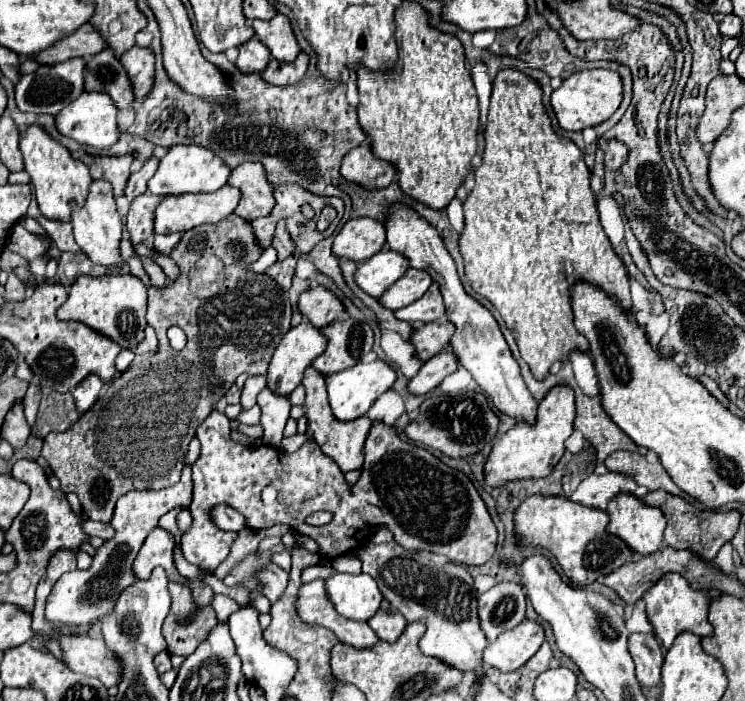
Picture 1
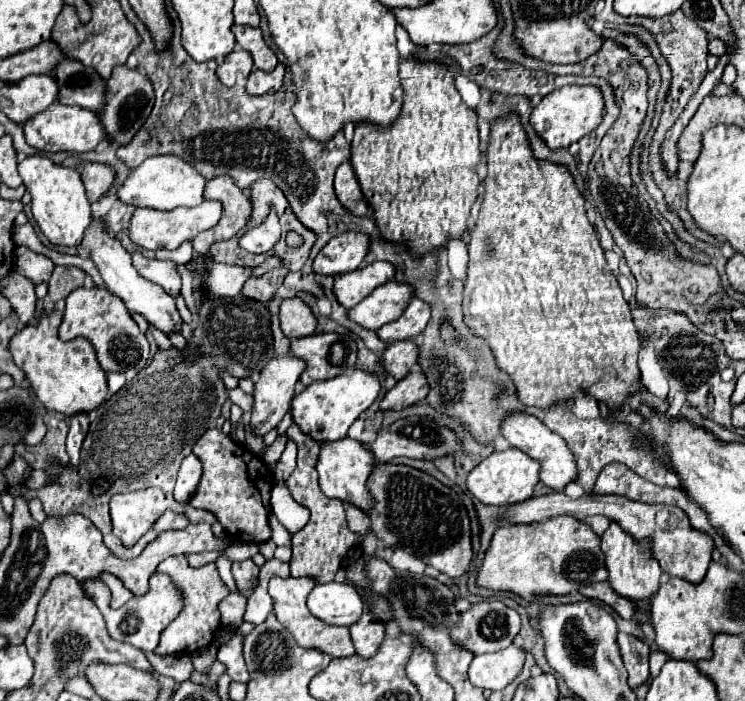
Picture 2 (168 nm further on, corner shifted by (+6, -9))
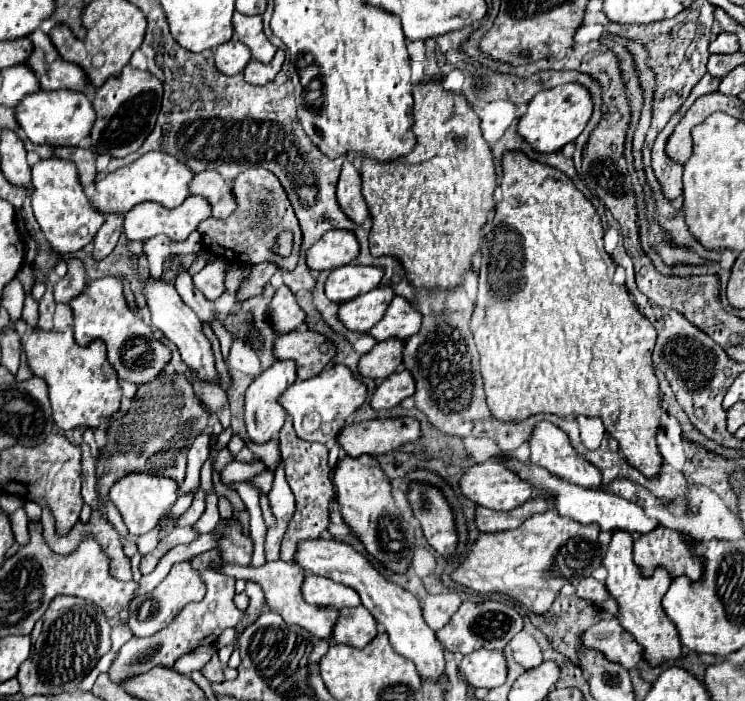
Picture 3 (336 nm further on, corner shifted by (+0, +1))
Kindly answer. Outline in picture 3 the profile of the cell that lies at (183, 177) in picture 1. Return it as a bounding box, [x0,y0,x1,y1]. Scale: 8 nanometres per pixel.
[90,152,194,214]

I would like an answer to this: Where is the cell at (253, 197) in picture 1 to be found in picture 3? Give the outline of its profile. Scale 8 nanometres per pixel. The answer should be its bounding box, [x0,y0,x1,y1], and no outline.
[190,170,236,220]

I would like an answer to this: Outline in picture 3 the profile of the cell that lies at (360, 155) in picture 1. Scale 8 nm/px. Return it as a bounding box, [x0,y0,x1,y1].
[336,160,368,224]

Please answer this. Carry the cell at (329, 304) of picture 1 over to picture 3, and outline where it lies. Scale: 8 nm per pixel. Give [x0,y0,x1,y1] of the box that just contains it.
[268,286,306,334]

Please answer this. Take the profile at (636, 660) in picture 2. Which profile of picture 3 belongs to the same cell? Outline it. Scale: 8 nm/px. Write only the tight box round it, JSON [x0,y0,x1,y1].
[582,618,644,668]

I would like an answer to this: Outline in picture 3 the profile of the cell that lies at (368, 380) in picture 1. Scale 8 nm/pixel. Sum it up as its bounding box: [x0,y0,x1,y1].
[280,364,368,442]

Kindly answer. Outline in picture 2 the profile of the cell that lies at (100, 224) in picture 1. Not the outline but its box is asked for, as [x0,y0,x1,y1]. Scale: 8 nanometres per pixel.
[82,222,182,336]

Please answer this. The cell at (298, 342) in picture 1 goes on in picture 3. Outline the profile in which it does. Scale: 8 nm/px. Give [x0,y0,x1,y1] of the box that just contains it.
[246,360,296,442]

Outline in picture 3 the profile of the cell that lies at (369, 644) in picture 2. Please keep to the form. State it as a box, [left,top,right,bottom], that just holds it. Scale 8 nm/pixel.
[334,606,378,648]

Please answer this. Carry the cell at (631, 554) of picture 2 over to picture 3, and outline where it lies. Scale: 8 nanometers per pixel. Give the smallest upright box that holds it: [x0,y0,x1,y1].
[602,530,682,666]

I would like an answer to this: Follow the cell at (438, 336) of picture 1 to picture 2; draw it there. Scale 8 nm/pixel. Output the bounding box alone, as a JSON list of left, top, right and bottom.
[380,340,418,380]

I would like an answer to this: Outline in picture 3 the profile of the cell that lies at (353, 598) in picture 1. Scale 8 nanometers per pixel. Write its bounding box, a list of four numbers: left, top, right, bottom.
[302,574,362,610]

